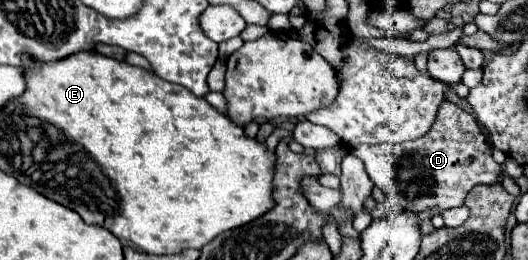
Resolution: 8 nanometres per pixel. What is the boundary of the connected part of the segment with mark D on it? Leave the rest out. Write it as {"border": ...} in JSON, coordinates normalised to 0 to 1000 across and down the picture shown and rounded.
{"border":[[[848,385],[833,408],[818,500],[799,531],[761,554],[674,562],[667,585],[689,623],[701,692],[720,715],[739,769],[758,800],[780,800],[784,815],[822,792],[833,808],[875,792],[894,715],[943,700],[951,654],[951,638],[932,608],[932,577],[902,462]]]}

